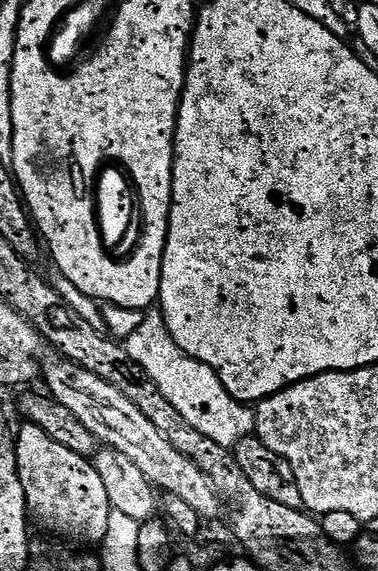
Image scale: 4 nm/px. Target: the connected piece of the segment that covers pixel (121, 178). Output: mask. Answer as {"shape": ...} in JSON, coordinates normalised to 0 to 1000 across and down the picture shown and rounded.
{"shape":[[[275,271],[270,278],[259,278],[259,285],[243,308],[235,338],[241,347],[235,391],[254,413],[267,417],[272,445],[283,448],[283,455],[299,462],[320,462],[320,448],[373,417],[373,403],[378,403],[373,343],[362,340],[362,329],[341,312],[341,301],[320,291],[320,277]]]}

